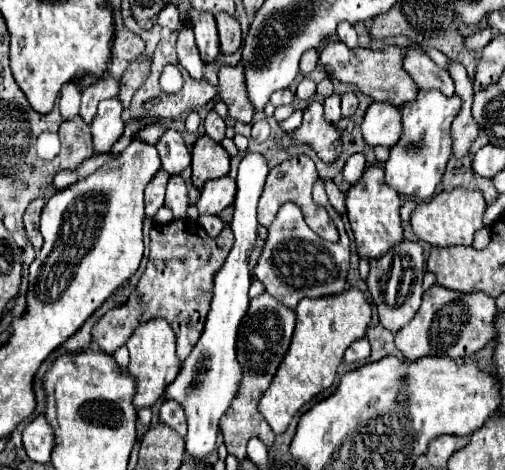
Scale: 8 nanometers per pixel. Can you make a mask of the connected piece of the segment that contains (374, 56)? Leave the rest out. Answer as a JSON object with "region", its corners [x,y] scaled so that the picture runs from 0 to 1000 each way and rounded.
{"region":[[[653,89],[638,111],[630,136],[673,174],[705,183],[709,196],[733,204],[745,217],[772,217],[780,226],[800,226],[804,217],[824,213],[828,183],[816,170],[816,162],[800,149],[800,102],[768,98],[760,106],[733,106],[733,102],[689,102],[673,89]]]}

